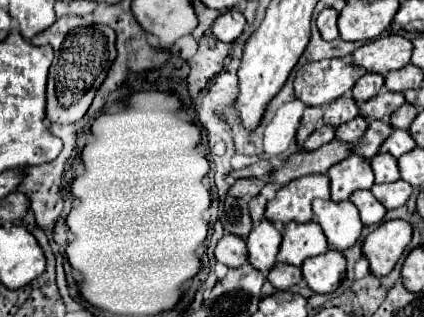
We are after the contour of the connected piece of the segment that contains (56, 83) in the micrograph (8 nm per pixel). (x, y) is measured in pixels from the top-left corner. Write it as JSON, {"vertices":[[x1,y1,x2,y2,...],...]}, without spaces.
{"vertices":[[61,16,51,28,31,38,33,44,53,46,55,58,47,82,47,120,51,124,75,124,89,110,97,90,115,62,115,32,103,24,85,24,79,16]]}

